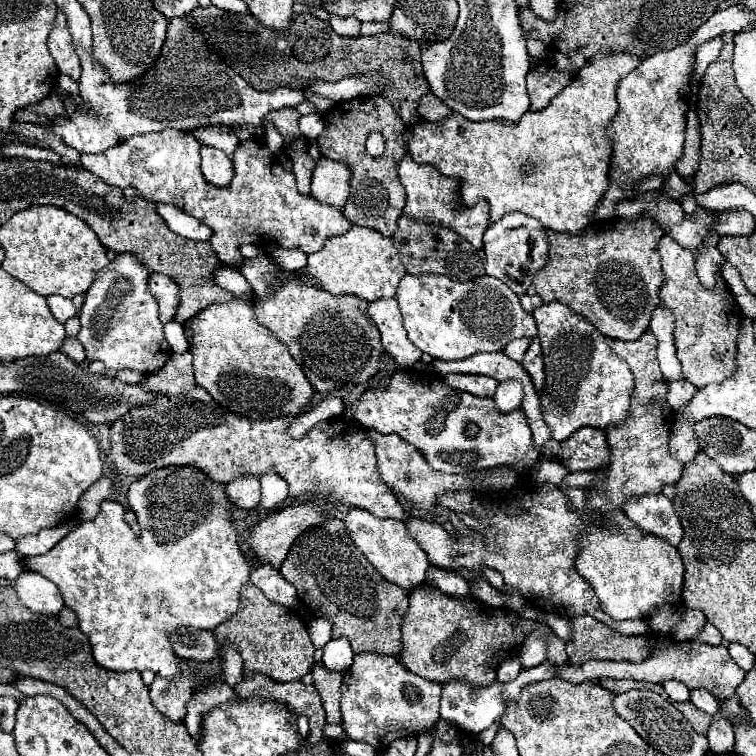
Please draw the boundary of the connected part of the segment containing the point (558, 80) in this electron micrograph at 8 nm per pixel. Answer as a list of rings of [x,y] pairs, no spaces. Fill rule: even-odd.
[[[542,64],[538,70],[530,70],[526,76],[526,86],[530,97],[530,111],[546,108],[550,100],[564,90],[572,80],[572,74],[558,70],[554,64]]]

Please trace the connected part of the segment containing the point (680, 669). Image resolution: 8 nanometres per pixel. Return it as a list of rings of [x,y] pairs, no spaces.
[[[658,644],[652,656],[640,664],[632,662],[602,662],[602,660],[588,660],[584,664],[564,664],[556,668],[556,676],[568,680],[572,684],[582,684],[584,680],[600,680],[600,678],[630,678],[642,682],[664,682],[664,680],[678,680],[692,688],[704,688],[718,700],[726,700],[734,696],[738,684],[744,680],[746,672],[736,666],[732,656],[728,654],[726,646],[710,646],[710,644]]]

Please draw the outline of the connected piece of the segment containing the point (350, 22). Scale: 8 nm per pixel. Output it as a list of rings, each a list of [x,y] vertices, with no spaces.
[[[330,14],[331,28],[340,36],[358,36],[360,34],[360,22],[354,16],[336,16]]]

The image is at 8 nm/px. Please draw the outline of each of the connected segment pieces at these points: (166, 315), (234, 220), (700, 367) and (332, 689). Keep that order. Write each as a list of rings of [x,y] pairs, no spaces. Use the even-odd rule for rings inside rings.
[[[150,274],[148,278],[148,290],[158,300],[158,312],[163,324],[170,322],[176,314],[178,304],[178,286],[172,278],[166,278],[164,274]]]
[[[162,130],[158,134],[144,134],[128,138],[102,154],[82,154],[80,164],[106,184],[128,188],[134,186],[142,198],[150,202],[174,204],[186,214],[198,218],[212,228],[212,248],[218,260],[226,266],[238,268],[242,264],[240,246],[274,242],[286,248],[298,248],[306,254],[318,252],[322,242],[334,234],[346,232],[352,224],[346,222],[340,210],[320,204],[312,196],[296,192],[292,170],[284,170],[270,154],[262,138],[240,142],[236,152],[236,174],[228,186],[212,186],[200,170],[200,144],[188,132]]]
[[[664,236],[658,244],[662,256],[664,284],[660,288],[660,308],[674,314],[674,344],[676,356],[682,364],[682,374],[694,386],[706,386],[712,382],[724,382],[736,370],[736,340],[742,324],[742,310],[732,300],[730,290],[722,274],[716,274],[714,288],[704,288],[696,276],[696,254],[682,248],[672,236]]]
[[[316,662],[314,668],[312,668],[312,676],[314,676],[314,686],[322,696],[328,722],[338,724],[340,722],[340,706],[338,706],[338,702],[340,702],[342,672],[328,670],[322,662]]]

